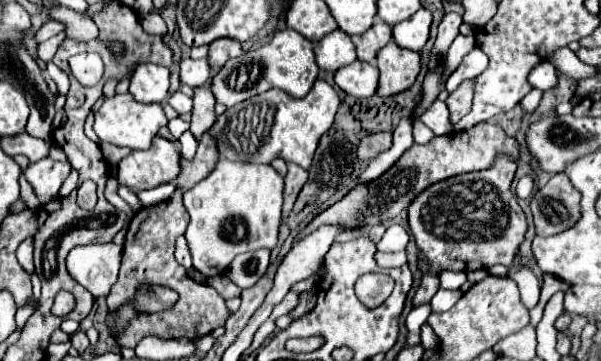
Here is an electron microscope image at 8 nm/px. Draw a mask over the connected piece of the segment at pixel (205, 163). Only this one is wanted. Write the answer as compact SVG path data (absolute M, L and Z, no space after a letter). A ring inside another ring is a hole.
M204 134L198 142L198 150L196 150L196 156L192 160L186 160L184 156L180 156L182 170L176 178L176 184L180 186L182 192L188 192L194 184L204 180L212 172L216 162L218 162L216 142L212 142L212 138L208 138L208 134Z

